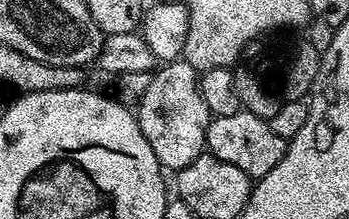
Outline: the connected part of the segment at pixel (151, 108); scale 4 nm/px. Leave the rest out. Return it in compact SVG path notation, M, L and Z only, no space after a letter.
M183 58L160 65L150 77L143 100L137 105L137 122L164 169L176 172L204 151L211 115L198 90L199 74Z

